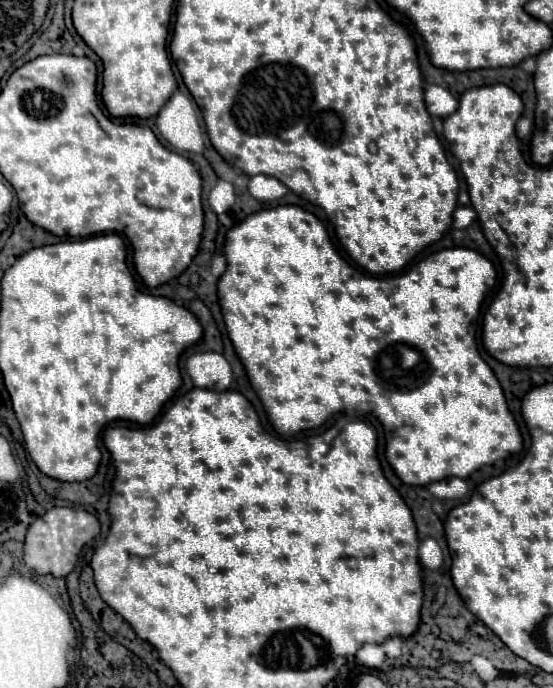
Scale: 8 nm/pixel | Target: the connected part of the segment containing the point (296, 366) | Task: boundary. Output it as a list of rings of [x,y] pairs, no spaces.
[[[280,205],[276,209],[266,209],[248,215],[242,223],[232,227],[226,235],[224,245],[228,269],[220,277],[218,283],[218,295],[220,305],[224,313],[224,321],[228,327],[228,335],[232,339],[232,345],[240,357],[240,361],[246,367],[246,373],[250,377],[250,383],[258,397],[262,399],[262,405],[272,421],[272,427],[280,435],[296,435],[300,431],[316,429],[324,424],[331,415],[346,410],[372,411],[375,417],[386,429],[386,459],[396,471],[396,475],[408,483],[408,485],[428,485],[434,481],[442,481],[448,477],[468,477],[476,469],[484,465],[492,465],[494,461],[508,457],[512,453],[518,453],[522,449],[522,433],[518,429],[518,423],[514,415],[508,409],[504,391],[494,375],[494,371],[488,367],[488,363],[480,357],[478,345],[476,345],[476,319],[480,315],[480,305],[486,297],[486,293],[496,283],[496,269],[494,265],[482,257],[480,253],[472,249],[444,249],[436,255],[430,255],[428,259],[420,261],[420,273],[408,271],[404,275],[394,277],[372,277],[368,273],[352,271],[352,265],[344,261],[338,251],[334,249],[326,227],[310,213],[304,211],[298,205]]]

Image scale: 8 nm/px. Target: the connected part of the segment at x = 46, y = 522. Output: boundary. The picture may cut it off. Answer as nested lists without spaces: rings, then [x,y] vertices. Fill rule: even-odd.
[[[54,507],[28,527],[24,545],[24,563],[28,569],[34,569],[40,575],[52,573],[54,577],[66,577],[74,569],[82,547],[88,541],[92,541],[98,533],[100,523],[96,515],[74,507]]]

